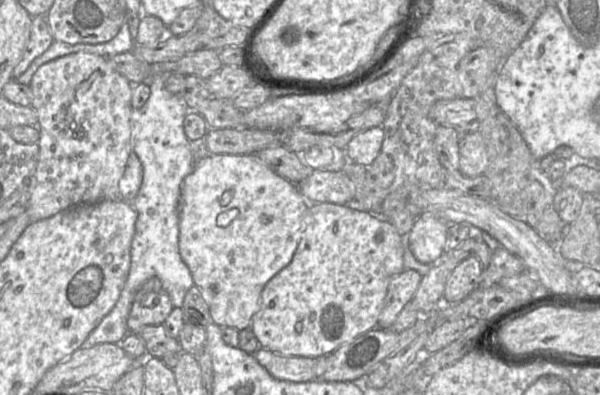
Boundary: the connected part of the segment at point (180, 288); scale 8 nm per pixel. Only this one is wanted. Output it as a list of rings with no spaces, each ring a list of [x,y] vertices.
[[[153,74],[148,81],[150,96],[139,109],[132,108],[130,116],[131,147],[138,156],[143,178],[140,189],[132,201],[137,212],[135,233],[131,243],[130,270],[115,306],[86,338],[85,346],[100,343],[119,343],[129,333],[127,319],[139,288],[150,278],[160,280],[173,307],[180,308],[187,291],[194,285],[190,269],[179,252],[179,201],[184,178],[192,171],[194,157],[183,122],[189,109],[179,95],[165,88],[169,74]]]

